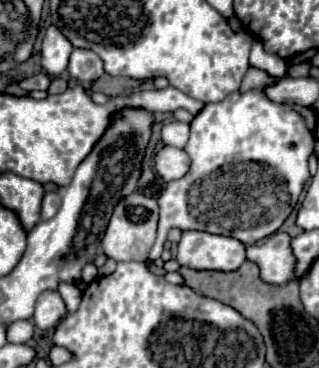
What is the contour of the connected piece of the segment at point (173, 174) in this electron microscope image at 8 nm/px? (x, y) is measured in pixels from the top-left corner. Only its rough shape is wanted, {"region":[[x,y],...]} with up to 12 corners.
{"region":[[162,147],[154,169],[166,183],[180,179],[190,167],[184,149]]}

